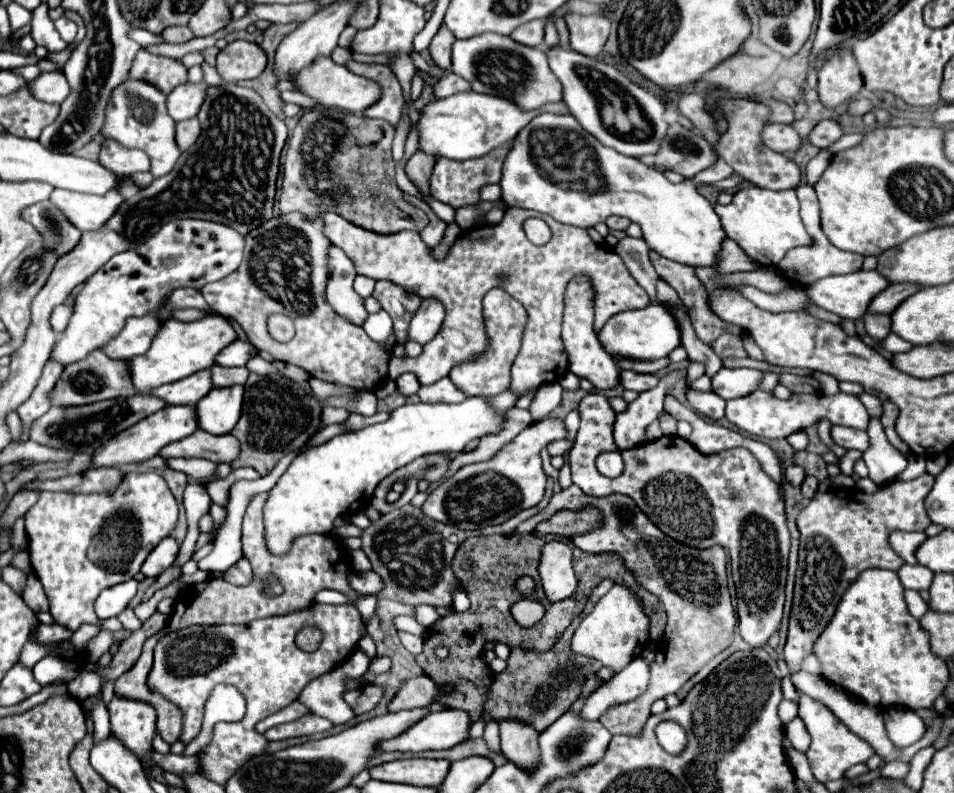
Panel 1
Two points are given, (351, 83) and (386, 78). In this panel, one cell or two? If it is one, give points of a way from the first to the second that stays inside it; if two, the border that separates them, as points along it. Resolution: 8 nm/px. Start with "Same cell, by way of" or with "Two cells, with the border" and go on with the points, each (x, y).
Two cells, with the border (346, 66), (351, 72), (359, 74), (359, 76), (369, 77), (371, 80), (376, 80), (381, 85), (382, 96), (373, 107), (367, 108), (365, 114)

